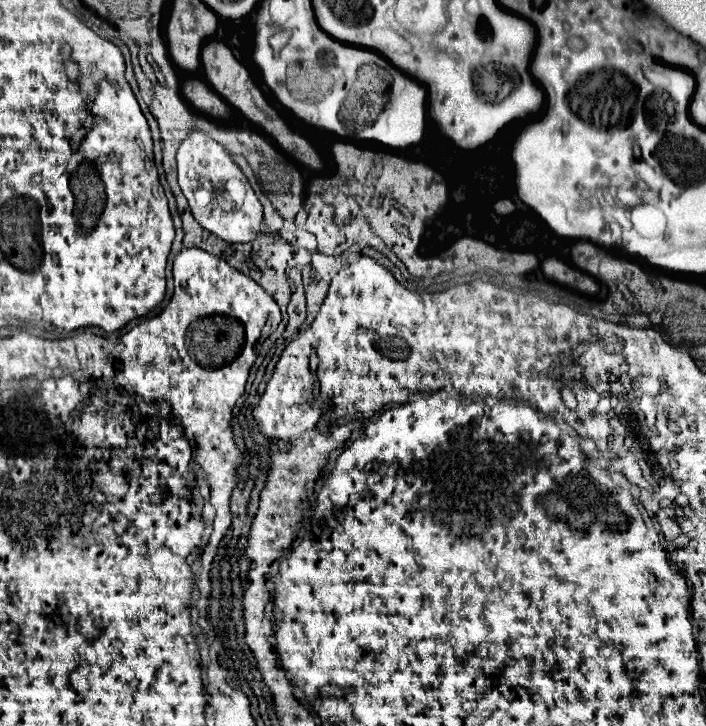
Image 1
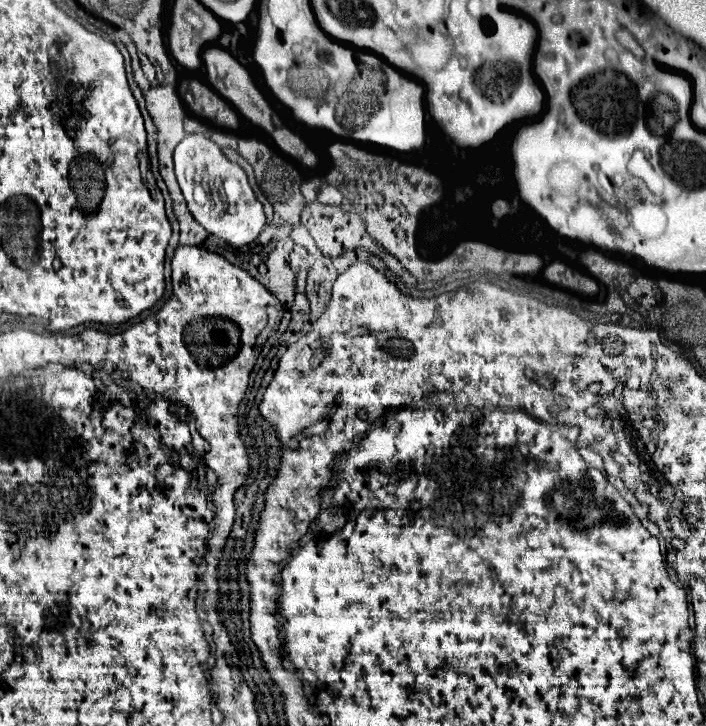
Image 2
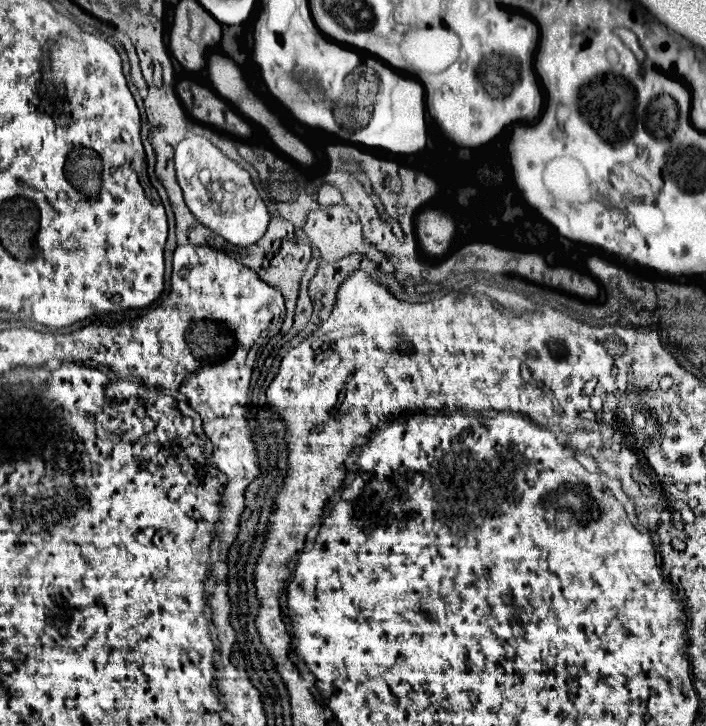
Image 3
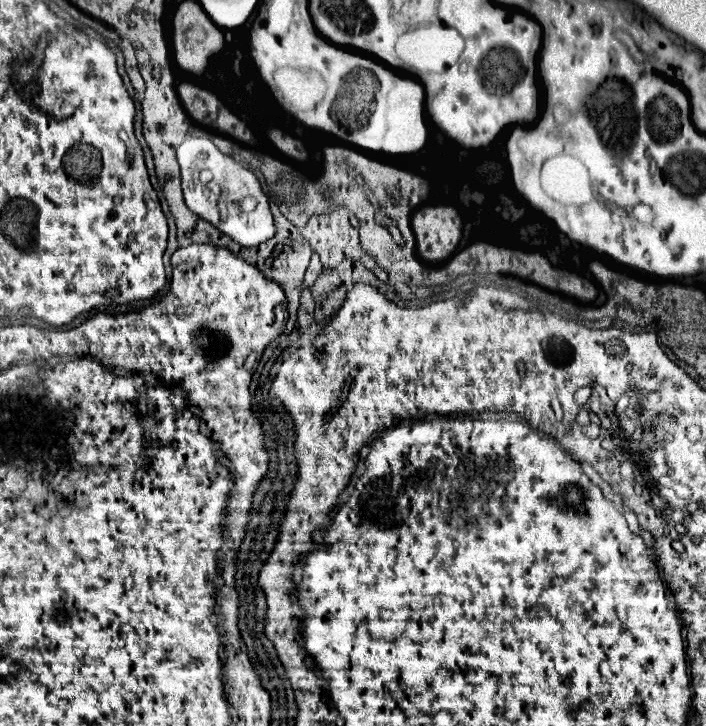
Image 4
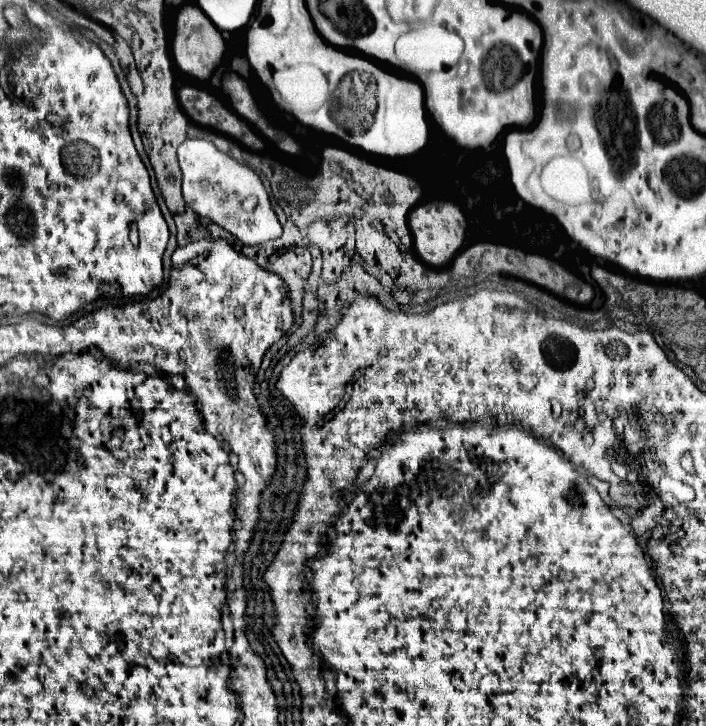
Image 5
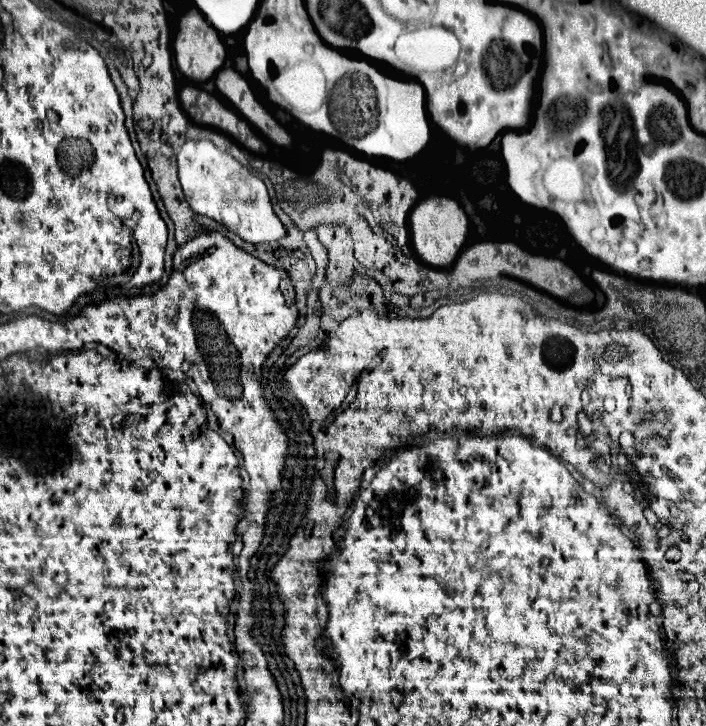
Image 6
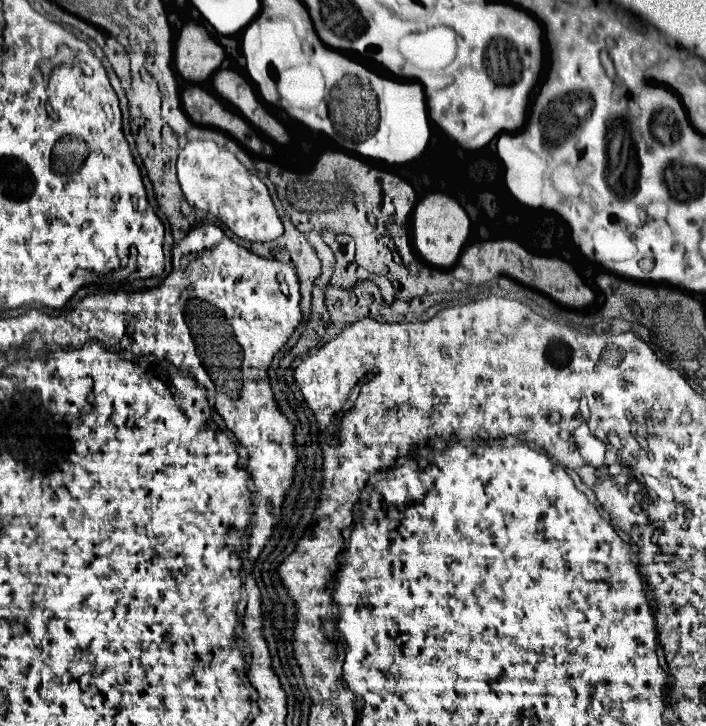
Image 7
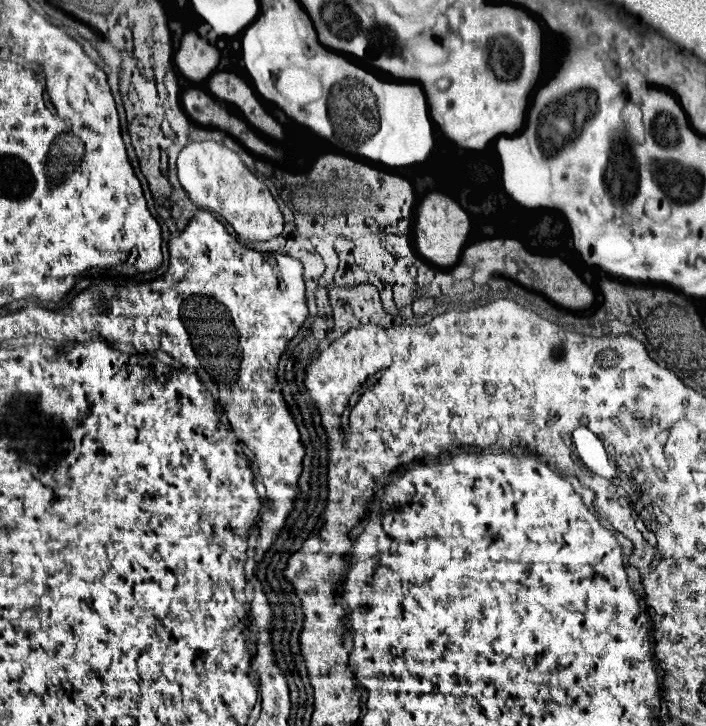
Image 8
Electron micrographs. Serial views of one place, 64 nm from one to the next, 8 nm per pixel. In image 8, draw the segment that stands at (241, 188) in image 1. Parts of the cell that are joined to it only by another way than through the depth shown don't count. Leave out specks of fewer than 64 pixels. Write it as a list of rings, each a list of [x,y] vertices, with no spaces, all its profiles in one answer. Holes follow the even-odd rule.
[[[212,140],[190,142],[178,156],[178,178],[192,202],[220,214],[238,236],[262,242],[282,234],[284,218],[270,190],[244,166],[240,156],[224,144]]]

